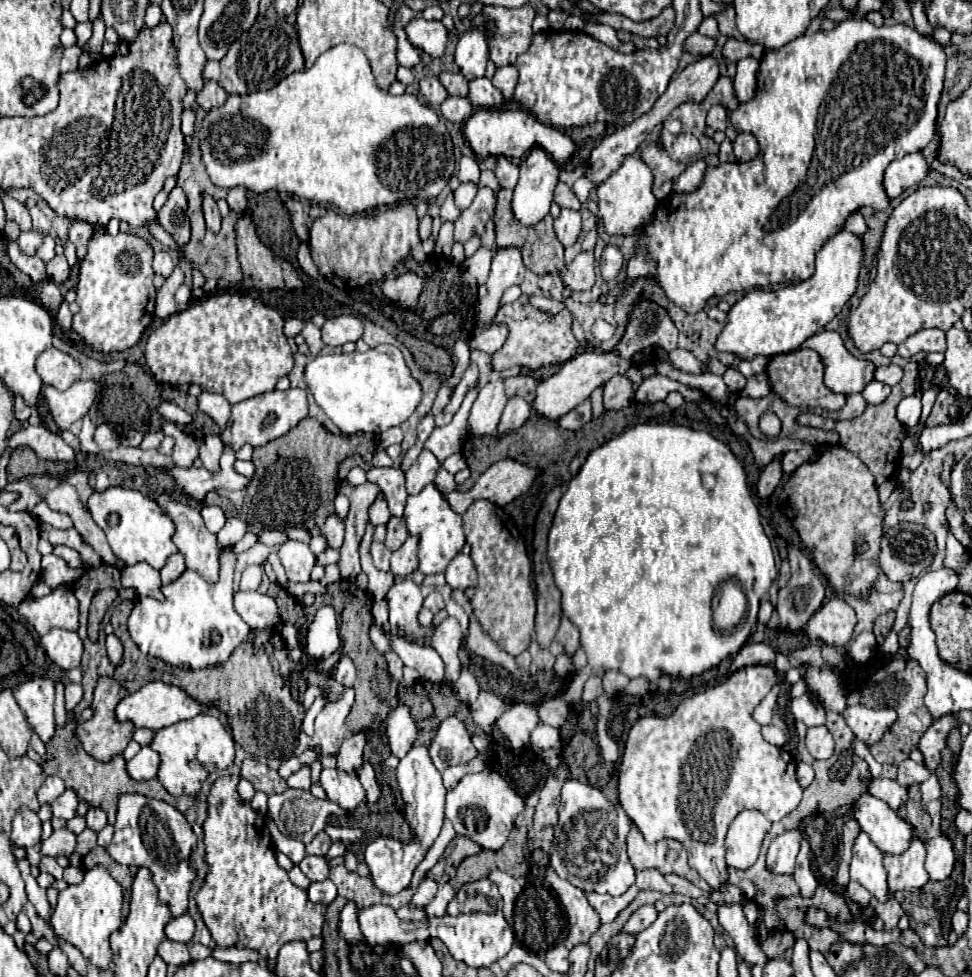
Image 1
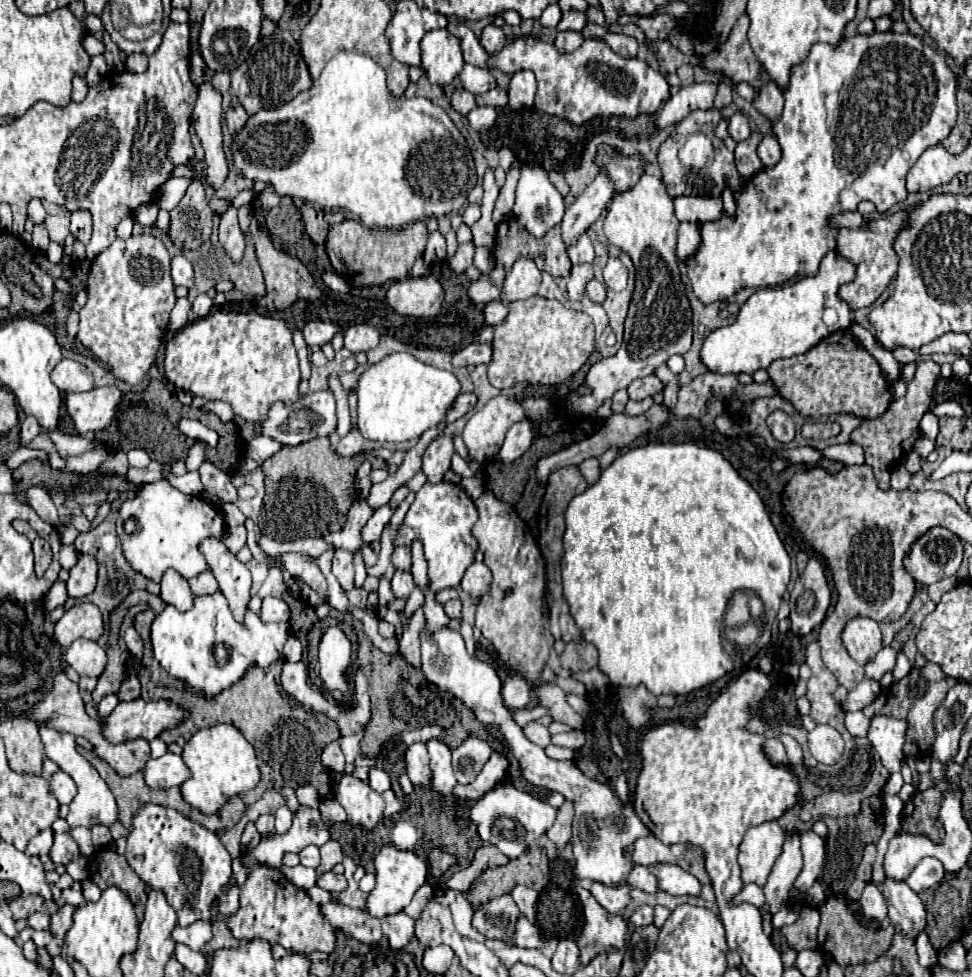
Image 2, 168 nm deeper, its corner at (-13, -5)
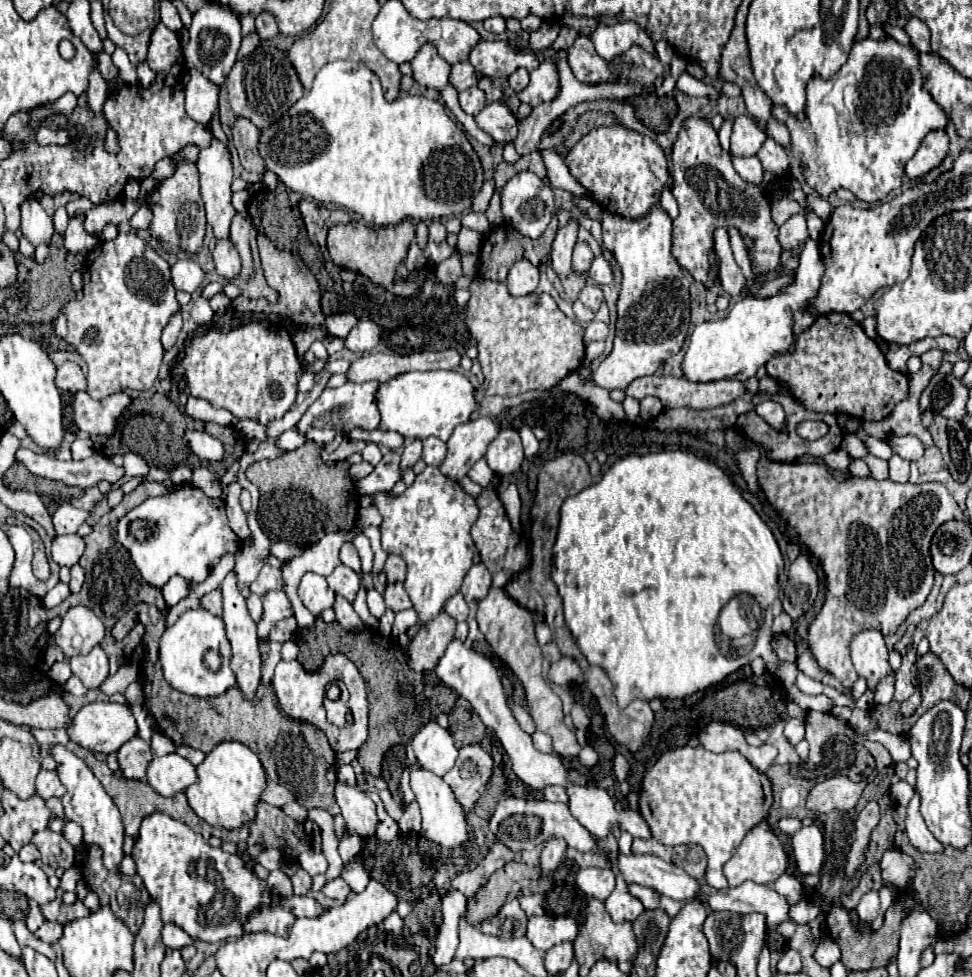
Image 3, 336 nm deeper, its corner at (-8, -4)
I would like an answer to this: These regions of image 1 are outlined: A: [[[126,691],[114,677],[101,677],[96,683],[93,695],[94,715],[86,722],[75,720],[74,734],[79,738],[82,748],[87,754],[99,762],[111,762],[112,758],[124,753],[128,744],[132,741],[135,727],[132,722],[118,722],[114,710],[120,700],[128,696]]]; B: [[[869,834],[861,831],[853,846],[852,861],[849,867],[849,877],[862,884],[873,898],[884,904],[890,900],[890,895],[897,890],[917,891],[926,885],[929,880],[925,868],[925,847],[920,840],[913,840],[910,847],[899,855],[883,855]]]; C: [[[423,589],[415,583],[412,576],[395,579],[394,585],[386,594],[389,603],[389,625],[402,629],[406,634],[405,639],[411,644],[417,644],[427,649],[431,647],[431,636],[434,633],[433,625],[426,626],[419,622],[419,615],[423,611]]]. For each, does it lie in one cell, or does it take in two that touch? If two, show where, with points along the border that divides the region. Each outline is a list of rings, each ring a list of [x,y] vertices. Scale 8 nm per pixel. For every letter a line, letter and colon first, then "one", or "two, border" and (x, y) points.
A: one
B: two, border (883, 855), (882, 862), (886, 873), (887, 887), (891, 894)
C: one

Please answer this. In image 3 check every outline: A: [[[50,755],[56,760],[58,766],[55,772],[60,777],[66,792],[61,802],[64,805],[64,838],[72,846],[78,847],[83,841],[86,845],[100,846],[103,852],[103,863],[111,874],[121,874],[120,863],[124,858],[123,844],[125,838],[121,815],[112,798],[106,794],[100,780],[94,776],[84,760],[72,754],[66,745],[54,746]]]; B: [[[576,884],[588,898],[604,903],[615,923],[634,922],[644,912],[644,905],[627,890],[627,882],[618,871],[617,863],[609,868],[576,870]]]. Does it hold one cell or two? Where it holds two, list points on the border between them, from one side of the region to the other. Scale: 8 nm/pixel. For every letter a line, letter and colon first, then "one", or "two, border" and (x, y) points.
A: two, border (65, 819), (75, 821), (79, 825), (83, 840)
B: two, border (611, 866), (615, 885), (603, 902)

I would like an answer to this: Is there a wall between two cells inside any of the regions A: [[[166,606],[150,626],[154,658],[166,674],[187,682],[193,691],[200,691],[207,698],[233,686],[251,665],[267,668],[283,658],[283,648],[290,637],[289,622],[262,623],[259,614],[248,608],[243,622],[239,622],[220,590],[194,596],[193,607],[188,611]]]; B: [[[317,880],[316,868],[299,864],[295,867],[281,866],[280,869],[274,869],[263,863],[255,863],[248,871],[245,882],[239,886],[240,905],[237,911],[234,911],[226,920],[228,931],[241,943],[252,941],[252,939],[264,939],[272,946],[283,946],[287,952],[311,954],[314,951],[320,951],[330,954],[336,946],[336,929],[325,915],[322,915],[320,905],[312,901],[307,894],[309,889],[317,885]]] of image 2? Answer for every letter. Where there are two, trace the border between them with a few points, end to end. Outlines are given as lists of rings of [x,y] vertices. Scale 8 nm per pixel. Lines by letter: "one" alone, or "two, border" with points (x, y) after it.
A: one
B: two, border (280, 869), (286, 878), (306, 891)

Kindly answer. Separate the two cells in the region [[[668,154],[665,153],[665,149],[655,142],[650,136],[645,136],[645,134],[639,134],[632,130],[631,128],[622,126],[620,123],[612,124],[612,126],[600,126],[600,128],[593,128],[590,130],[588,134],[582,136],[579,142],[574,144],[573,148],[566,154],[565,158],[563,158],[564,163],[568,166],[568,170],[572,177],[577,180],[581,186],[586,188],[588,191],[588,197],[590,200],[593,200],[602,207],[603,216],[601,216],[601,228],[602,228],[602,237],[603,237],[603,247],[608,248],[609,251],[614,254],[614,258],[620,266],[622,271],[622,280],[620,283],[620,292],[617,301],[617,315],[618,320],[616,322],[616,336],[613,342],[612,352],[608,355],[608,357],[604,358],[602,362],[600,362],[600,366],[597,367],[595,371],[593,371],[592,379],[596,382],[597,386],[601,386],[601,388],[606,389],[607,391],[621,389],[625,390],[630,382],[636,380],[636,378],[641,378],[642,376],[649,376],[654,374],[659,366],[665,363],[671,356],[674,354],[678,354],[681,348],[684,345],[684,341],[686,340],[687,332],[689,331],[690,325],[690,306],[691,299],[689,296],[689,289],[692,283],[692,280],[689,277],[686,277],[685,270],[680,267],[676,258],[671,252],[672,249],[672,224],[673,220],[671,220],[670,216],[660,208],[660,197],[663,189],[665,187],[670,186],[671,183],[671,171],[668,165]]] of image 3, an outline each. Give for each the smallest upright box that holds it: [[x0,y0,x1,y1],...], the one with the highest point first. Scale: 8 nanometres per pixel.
[[563,123,671,218],[592,206,692,391]]

